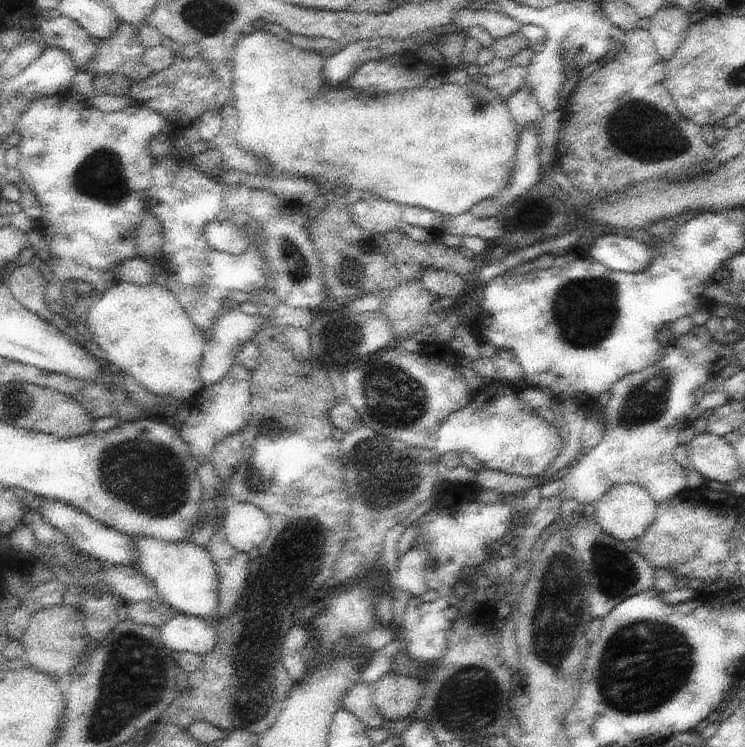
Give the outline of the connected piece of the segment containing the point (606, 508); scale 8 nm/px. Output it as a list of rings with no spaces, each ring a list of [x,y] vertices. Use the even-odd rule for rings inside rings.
[[[630,483],[616,484],[606,492],[604,496],[591,508],[595,521],[606,532],[616,540],[626,542],[627,540],[639,539],[654,524],[657,504],[652,500],[650,493],[640,485]]]

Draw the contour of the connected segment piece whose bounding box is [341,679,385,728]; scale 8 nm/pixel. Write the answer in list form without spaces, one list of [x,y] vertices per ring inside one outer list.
[[[358,680],[342,698],[342,709],[349,710],[369,728],[382,727],[385,718],[374,702],[374,684]]]

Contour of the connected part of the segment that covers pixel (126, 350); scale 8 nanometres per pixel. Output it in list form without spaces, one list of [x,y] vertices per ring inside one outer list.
[[[117,282],[106,289],[89,310],[86,325],[91,340],[106,354],[106,359],[117,371],[126,372],[160,400],[189,403],[202,389],[200,366],[208,346],[206,336],[186,314],[171,289],[152,283],[142,286]]]

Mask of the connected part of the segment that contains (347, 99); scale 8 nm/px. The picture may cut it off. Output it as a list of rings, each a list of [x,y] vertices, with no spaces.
[[[264,29],[254,30],[252,34],[240,36],[236,42],[234,56],[232,56],[232,74],[233,74],[233,105],[236,107],[239,116],[239,129],[236,140],[242,150],[248,150],[256,154],[258,158],[268,159],[274,173],[294,174],[294,176],[304,176],[310,180],[316,180],[319,194],[325,195],[328,192],[341,192],[347,194],[349,190],[363,190],[374,192],[382,198],[389,201],[400,203],[401,205],[410,205],[420,207],[440,214],[458,216],[471,210],[473,206],[492,198],[492,196],[501,196],[506,190],[506,186],[512,180],[514,174],[514,164],[516,164],[516,152],[518,152],[518,142],[520,130],[508,108],[507,102],[496,94],[487,84],[480,84],[474,78],[467,85],[458,85],[444,83],[440,88],[412,88],[408,90],[398,90],[390,94],[360,94],[354,88],[348,85],[328,88],[324,80],[324,62],[322,53],[316,50],[306,50],[302,47],[296,47],[286,39],[279,37]]]

